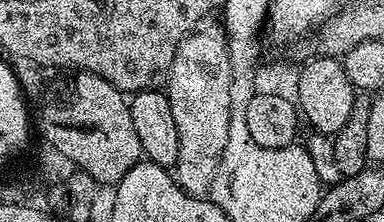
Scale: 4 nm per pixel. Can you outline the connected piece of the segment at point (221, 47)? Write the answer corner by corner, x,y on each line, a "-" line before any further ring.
207,27
196,28
179,43
165,85
173,122
177,126
177,162
173,166
173,175
180,188
196,198
210,193
225,142
229,140
231,117
231,74
226,34
222,27

